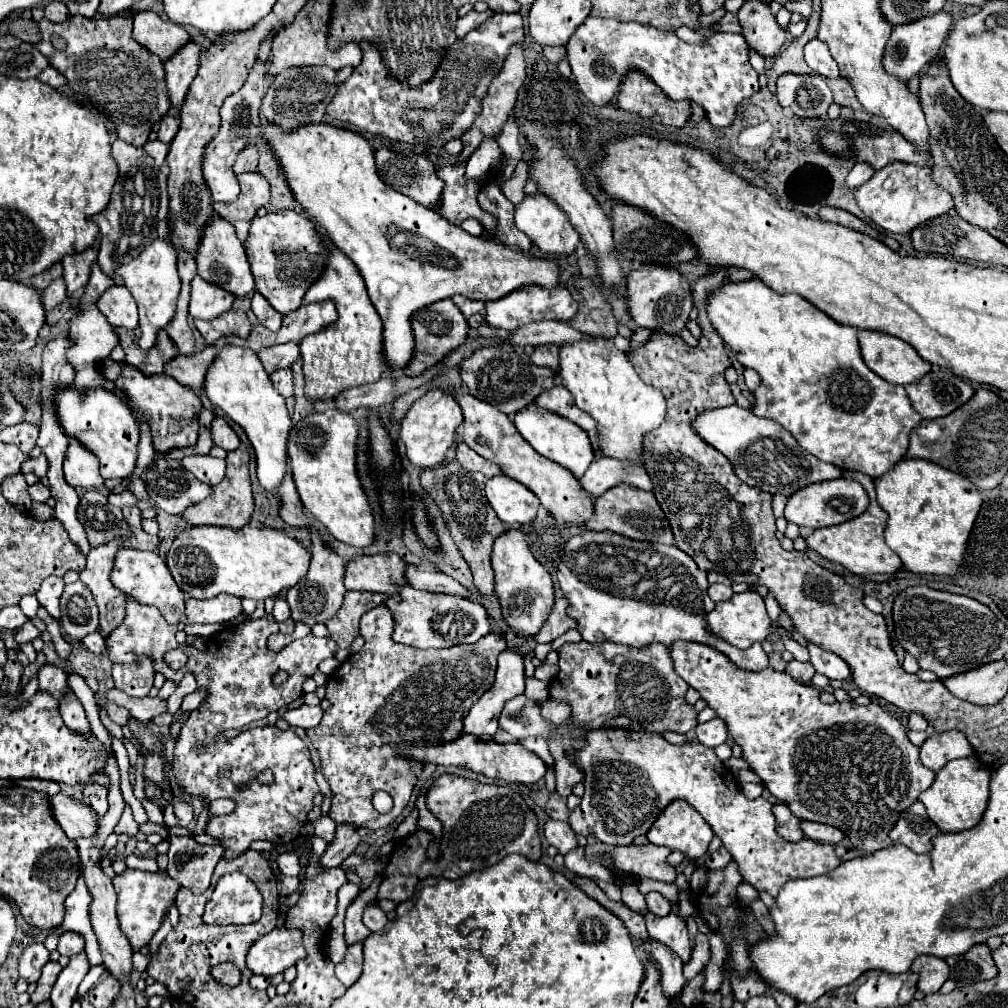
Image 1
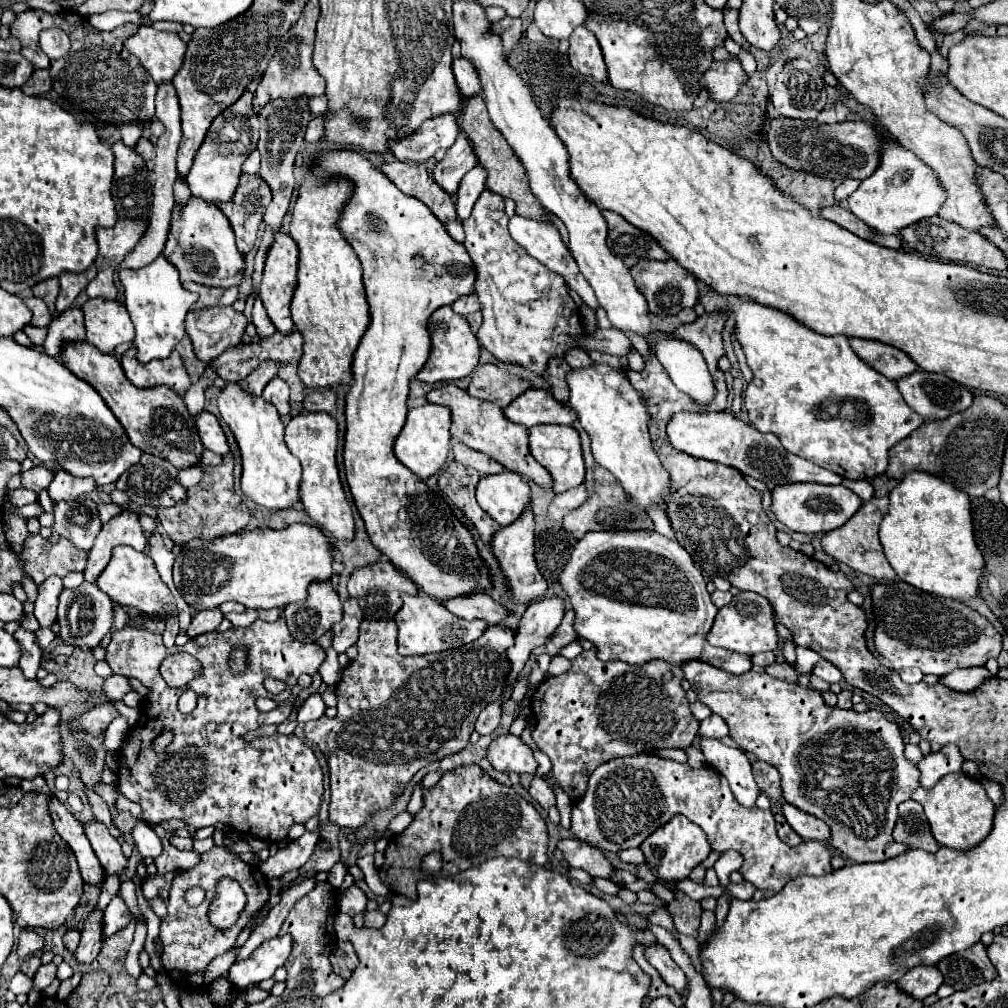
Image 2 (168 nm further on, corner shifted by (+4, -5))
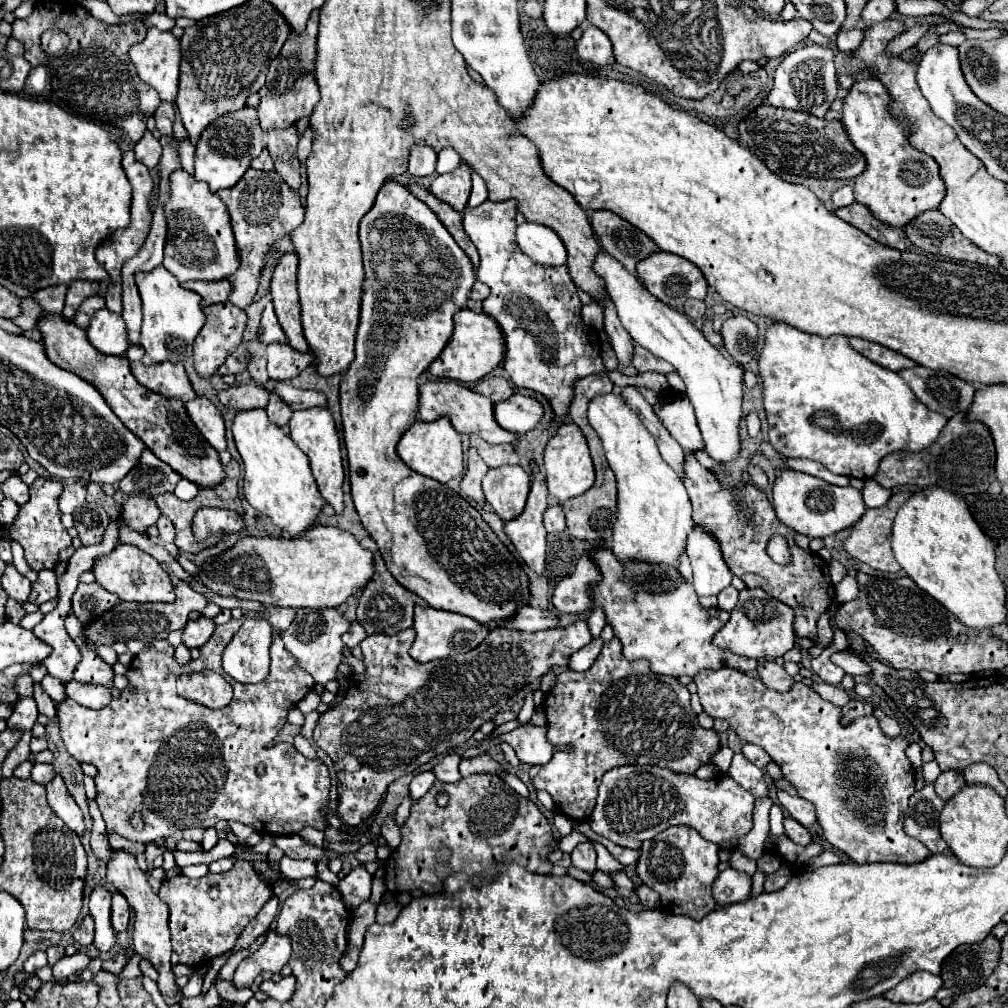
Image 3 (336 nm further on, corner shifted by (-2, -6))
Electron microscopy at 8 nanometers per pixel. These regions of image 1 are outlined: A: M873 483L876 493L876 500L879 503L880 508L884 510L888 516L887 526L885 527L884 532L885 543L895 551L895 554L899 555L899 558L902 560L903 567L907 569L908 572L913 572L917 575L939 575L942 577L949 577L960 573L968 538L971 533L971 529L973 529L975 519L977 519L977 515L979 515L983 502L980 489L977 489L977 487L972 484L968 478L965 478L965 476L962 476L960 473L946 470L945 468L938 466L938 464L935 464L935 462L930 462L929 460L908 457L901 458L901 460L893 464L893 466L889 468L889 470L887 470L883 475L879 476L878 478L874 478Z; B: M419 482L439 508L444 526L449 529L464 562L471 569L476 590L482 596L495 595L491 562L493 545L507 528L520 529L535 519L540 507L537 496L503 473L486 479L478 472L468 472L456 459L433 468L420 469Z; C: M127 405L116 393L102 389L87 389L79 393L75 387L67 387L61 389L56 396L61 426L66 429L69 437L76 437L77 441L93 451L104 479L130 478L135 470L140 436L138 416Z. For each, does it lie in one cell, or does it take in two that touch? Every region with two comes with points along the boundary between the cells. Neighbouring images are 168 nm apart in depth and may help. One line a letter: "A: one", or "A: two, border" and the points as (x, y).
A: one
B: two, border (486, 479), (484, 483), (484, 496), (494, 513), (507, 527)
C: one

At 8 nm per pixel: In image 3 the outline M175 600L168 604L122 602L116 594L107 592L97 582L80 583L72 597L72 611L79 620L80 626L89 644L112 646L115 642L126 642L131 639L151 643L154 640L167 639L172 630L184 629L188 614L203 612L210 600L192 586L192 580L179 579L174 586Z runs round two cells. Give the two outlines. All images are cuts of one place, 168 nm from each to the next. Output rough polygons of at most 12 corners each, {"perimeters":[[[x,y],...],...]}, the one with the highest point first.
{"perimeters":[[[179,579],[168,604],[122,602],[84,625],[89,644],[151,643],[210,600]],[[97,582],[80,583],[72,611],[88,625],[119,604]]]}

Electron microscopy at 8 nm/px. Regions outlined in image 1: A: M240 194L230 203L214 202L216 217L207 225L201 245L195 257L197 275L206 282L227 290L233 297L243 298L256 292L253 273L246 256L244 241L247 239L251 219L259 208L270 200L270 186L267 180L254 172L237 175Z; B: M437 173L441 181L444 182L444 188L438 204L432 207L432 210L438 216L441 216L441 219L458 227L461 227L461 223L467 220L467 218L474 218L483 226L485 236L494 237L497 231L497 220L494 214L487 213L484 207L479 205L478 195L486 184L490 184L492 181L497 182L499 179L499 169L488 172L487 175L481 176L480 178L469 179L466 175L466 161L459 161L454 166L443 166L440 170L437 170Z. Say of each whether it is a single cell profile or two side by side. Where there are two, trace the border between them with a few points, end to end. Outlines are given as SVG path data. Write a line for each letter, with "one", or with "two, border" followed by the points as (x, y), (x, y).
A: two, border (216, 215), (220, 215), (232, 226), (236, 237), (243, 243)
B: one

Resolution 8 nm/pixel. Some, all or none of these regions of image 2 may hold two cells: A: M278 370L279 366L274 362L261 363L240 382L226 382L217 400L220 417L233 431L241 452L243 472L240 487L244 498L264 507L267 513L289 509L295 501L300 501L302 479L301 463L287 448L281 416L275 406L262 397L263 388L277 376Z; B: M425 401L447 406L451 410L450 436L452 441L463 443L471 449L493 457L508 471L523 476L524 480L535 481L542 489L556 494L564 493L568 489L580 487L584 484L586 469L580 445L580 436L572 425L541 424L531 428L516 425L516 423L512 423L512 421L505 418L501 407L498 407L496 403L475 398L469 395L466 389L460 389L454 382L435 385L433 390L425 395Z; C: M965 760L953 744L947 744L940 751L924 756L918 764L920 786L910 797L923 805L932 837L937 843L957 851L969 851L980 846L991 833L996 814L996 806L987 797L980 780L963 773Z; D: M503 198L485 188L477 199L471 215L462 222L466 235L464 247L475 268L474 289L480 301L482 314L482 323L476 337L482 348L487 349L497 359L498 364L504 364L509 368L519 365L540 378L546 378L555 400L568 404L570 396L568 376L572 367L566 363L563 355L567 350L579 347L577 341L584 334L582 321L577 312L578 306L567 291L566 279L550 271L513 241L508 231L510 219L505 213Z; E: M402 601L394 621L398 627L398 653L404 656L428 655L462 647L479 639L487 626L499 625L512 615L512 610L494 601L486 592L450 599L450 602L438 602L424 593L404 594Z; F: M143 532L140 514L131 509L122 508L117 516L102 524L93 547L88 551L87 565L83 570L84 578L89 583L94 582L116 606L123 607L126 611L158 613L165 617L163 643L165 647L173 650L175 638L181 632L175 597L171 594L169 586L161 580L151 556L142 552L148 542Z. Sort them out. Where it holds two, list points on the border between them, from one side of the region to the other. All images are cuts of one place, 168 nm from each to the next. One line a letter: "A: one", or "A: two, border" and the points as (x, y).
A: two, border (240, 382), (240, 386), (244, 390), (261, 396)
B: two, border (529, 428), (527, 445), (530, 454), (550, 474), (552, 490)
C: two, border (962, 770), (945, 775), (930, 788), (920, 786)
D: two, border (562, 358), (554, 357), (548, 362), (547, 378)
E: two, border (441, 604), (460, 618), (465, 620), (475, 620), (478, 618), (487, 625)
F: two, border (141, 551), (127, 545), (115, 546), (111, 551), (108, 561), (94, 582)

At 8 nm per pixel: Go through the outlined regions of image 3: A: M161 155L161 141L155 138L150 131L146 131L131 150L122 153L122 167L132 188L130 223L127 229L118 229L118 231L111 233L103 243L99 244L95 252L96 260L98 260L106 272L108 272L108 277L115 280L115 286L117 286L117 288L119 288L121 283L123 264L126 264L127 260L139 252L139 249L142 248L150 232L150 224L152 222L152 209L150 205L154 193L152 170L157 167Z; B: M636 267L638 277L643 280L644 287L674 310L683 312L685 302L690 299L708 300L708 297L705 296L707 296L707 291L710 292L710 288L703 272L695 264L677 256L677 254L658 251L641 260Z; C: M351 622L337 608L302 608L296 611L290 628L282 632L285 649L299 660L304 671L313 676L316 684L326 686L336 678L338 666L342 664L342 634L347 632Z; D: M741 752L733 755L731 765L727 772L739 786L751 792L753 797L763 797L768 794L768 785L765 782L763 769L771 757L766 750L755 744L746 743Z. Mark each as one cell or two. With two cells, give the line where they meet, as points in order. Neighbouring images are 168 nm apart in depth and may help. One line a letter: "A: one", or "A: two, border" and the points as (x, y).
A: two, border (132, 148), (134, 157), (151, 170)
B: one
C: one
D: two, border (742, 751), (741, 754), (746, 759), (761, 769)

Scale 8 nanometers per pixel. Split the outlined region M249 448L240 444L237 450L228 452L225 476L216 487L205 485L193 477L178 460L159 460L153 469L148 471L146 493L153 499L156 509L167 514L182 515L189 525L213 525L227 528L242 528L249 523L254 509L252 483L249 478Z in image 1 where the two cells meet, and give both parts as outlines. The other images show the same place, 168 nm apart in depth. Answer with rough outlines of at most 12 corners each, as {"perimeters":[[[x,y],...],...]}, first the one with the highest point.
{"perimeters":[[[249,448],[228,452],[212,497],[189,506],[189,525],[242,528],[254,509]],[[178,460],[148,471],[156,509],[184,515],[213,489]]]}

